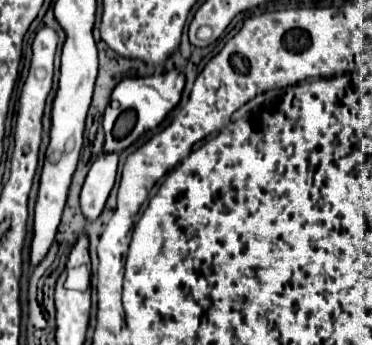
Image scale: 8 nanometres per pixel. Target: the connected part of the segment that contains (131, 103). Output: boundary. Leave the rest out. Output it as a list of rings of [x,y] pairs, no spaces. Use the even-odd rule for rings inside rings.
[[[170,70],[166,74],[158,74],[158,76],[146,76],[146,78],[124,78],[112,92],[112,100],[118,104],[118,108],[114,110],[112,106],[106,110],[104,114],[104,154],[110,154],[110,152],[122,152],[126,150],[130,144],[134,144],[144,132],[148,130],[154,130],[168,114],[168,110],[176,108],[176,104],[180,102],[180,94],[182,94],[182,88],[184,88],[184,76],[178,72],[178,70]],[[126,110],[134,110],[136,112],[136,126],[134,130],[122,138],[120,142],[114,142],[114,136],[112,136],[112,126],[116,122],[116,118],[126,112]]]

